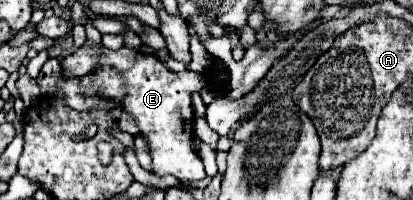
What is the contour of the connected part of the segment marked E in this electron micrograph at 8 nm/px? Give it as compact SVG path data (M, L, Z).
M103 48L99 66L93 74L81 78L85 94L101 94L115 100L123 110L135 116L141 136L149 142L153 172L157 176L173 174L181 182L203 180L205 168L201 158L193 150L193 108L191 94L201 92L205 86L205 76L193 70L183 70L179 74L167 70L167 66L155 56L141 54L137 50L121 48L117 52Z

